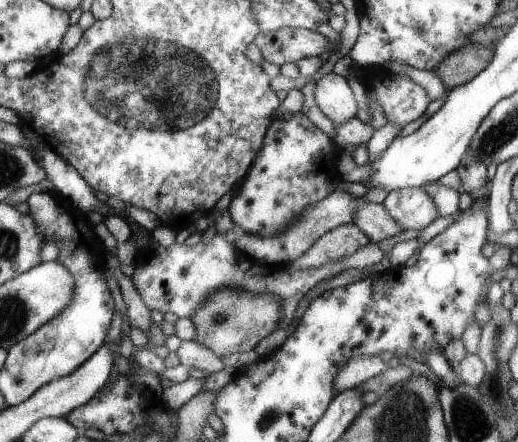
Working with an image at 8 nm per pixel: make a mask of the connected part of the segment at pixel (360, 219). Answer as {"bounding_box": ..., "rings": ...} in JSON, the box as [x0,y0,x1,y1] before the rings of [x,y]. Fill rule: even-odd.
{"bounding_box":[353,202,401,243],"rings":[[[361,202],[353,223],[370,238],[372,243],[394,236],[400,233],[401,229],[388,210],[382,204],[374,202]]]}

